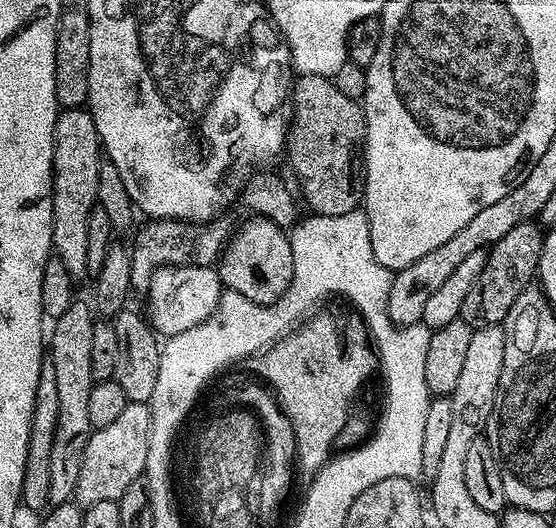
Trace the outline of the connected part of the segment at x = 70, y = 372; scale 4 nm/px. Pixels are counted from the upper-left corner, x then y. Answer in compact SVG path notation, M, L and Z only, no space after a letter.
M74 302L66 314L55 317L50 328L50 358L54 362L54 375L58 382L58 430L54 446L50 446L50 496L49 505L69 503L75 497L78 474L82 470L82 454L86 442L93 434L90 422L91 351L93 349L94 308L91 303Z

